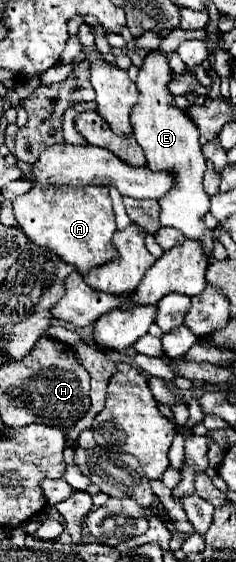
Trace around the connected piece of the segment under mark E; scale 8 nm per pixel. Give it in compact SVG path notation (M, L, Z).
M150 50L136 78L140 98L138 98L138 104L130 112L132 132L134 132L136 142L142 146L146 154L146 166L150 170L154 172L172 170L174 172L174 188L158 200L162 208L160 210L162 226L174 226L186 238L202 240L206 252L212 254L210 230L202 222L202 216L210 208L208 194L202 188L206 158L202 156L202 150L200 150L198 126L194 124L194 120L190 120L190 116L186 116L186 110L172 104L174 94L168 90L170 82L172 82L172 68L168 64L168 54L164 50Z

